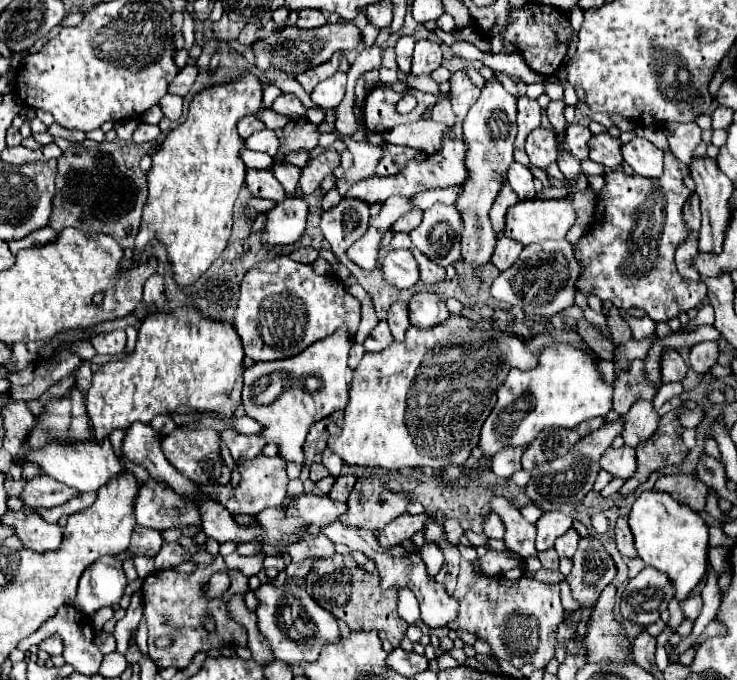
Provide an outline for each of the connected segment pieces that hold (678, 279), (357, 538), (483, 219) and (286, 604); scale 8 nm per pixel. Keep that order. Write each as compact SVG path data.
M669 150L665 152L665 170L659 178L627 176L621 170L605 172L605 186L599 192L599 202L595 210L595 220L591 230L575 242L575 258L583 264L583 274L577 278L577 292L585 296L597 296L609 300L615 308L623 310L627 316L649 316L655 322L667 322L679 312L695 308L707 292L707 286L697 280L685 280L675 266L675 250L681 242L689 238L687 224L683 220L683 206L691 196L691 190L683 184L683 176L689 174L687 164L677 160Z
M339 520L333 522L331 526L325 526L323 528L323 534L327 538L331 538L333 542L341 542L341 544L347 544L351 550L357 550L361 554L365 554L369 560L375 562L377 566L377 572L381 576L381 590L389 590L389 588L397 588L397 590L411 590L415 594L415 598L419 600L419 606L421 606L421 620L431 626L431 628L439 628L439 626L447 626L449 622L453 622L457 618L457 610L459 610L459 604L455 602L453 596L449 596L443 588L443 584L435 582L433 576L427 574L427 566L425 562L421 560L421 556L417 554L411 554L407 552L405 548L401 546L395 546L391 550L383 548L377 538L373 536L373 532L369 530L359 530L359 528L349 528L349 526L343 526Z
M497 78L487 80L485 88L481 90L479 100L471 106L469 114L463 120L463 140L467 142L465 166L467 178L461 184L461 194L455 200L455 208L463 218L463 234L461 234L461 260L453 262L457 272L459 284L467 296L477 296L481 288L481 270L491 260L495 250L495 230L489 222L491 202L495 194L499 194L509 164L513 162L513 142L517 136L517 98L509 94Z
M263 584L259 590L255 590L259 598L257 618L259 618L259 630L269 640L273 656L277 660L283 660L287 664L299 664L299 662L315 662L319 658L321 648L327 642L339 642L339 626L337 618L327 614L309 594L307 590L299 586L273 586Z

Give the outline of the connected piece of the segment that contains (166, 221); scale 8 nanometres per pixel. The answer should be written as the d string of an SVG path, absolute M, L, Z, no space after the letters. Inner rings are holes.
M251 72L243 74L243 78L235 84L207 88L191 100L187 120L179 124L175 130L171 130L165 142L161 144L159 152L153 154L153 168L147 174L149 198L143 210L141 230L135 238L133 262L139 262L139 256L149 244L149 240L159 240L167 250L167 258L173 268L173 280L177 286L183 288L195 284L199 276L223 252L233 226L233 204L237 200L239 190L245 184L245 170L247 170L243 160L239 158L243 140L237 134L237 122L245 116L257 114L259 110L261 110L261 84Z

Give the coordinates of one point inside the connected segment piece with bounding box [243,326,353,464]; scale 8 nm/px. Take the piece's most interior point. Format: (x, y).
(270, 395)

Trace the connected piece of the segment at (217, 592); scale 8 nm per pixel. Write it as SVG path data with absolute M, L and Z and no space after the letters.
M217 572L209 586L207 586L207 596L209 598L215 598L215 596L223 596L223 592L229 588L229 576L225 572Z

